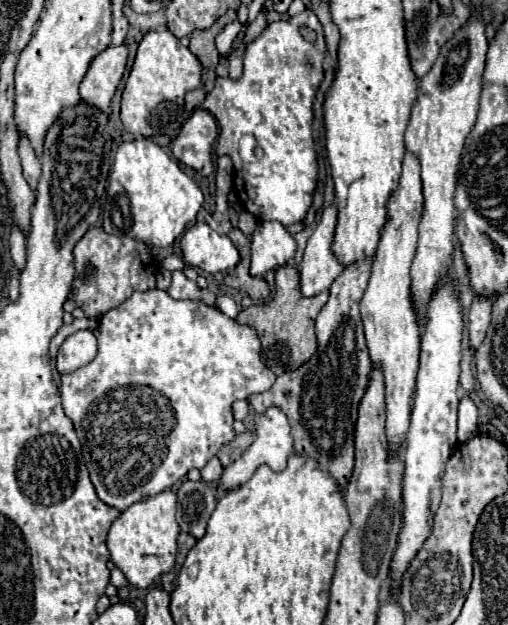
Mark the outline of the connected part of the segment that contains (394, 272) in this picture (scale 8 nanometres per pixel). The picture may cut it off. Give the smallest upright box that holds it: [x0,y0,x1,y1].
[360,152,424,448]

